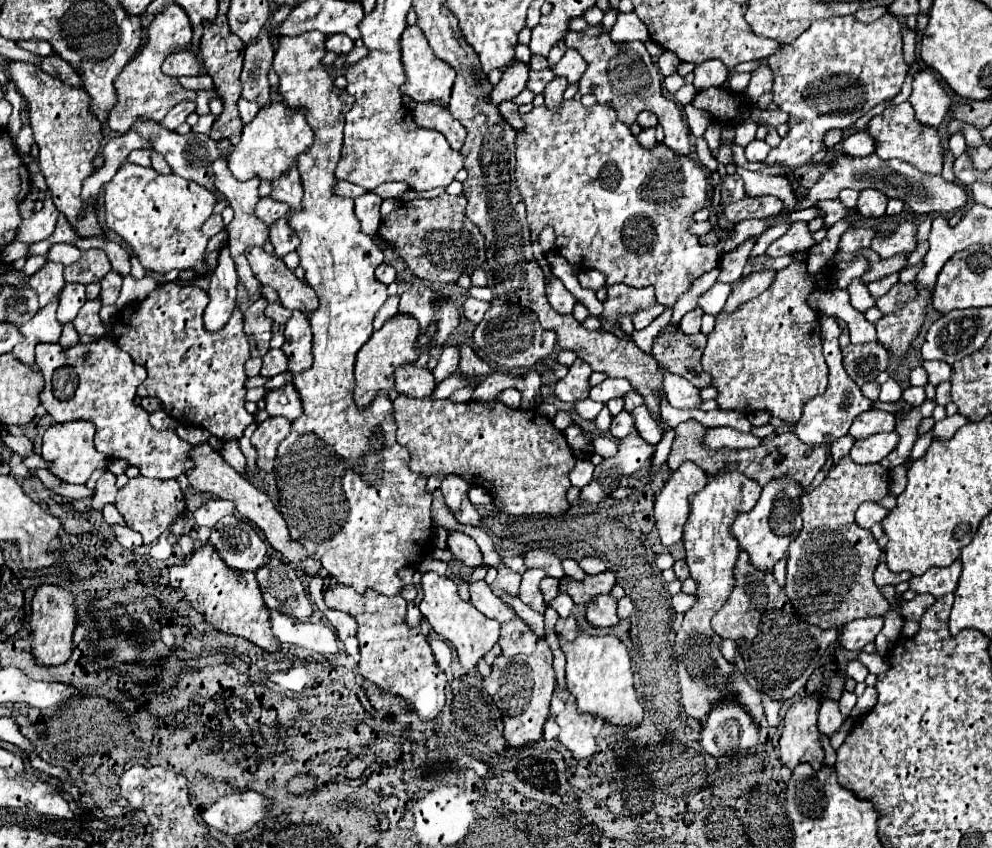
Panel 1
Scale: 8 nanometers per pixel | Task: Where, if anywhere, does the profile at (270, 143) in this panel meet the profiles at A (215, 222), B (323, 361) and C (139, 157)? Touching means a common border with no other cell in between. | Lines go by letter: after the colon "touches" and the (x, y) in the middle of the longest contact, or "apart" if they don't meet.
A: apart
B: touches (306, 124)
C: apart

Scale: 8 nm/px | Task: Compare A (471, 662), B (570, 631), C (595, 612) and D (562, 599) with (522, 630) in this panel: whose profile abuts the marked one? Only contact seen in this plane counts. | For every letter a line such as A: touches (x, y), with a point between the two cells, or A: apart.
A: touches (499, 633)
B: apart
C: apart
D: apart

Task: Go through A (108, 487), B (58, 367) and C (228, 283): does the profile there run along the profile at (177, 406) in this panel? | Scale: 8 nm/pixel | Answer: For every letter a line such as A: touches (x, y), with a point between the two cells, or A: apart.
A: apart
B: touches (132, 360)
C: touches (204, 323)

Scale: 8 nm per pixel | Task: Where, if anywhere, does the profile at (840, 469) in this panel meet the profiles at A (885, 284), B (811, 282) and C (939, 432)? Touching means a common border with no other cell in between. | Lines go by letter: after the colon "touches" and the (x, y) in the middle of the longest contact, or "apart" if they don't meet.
A: apart
B: apart
C: apart

